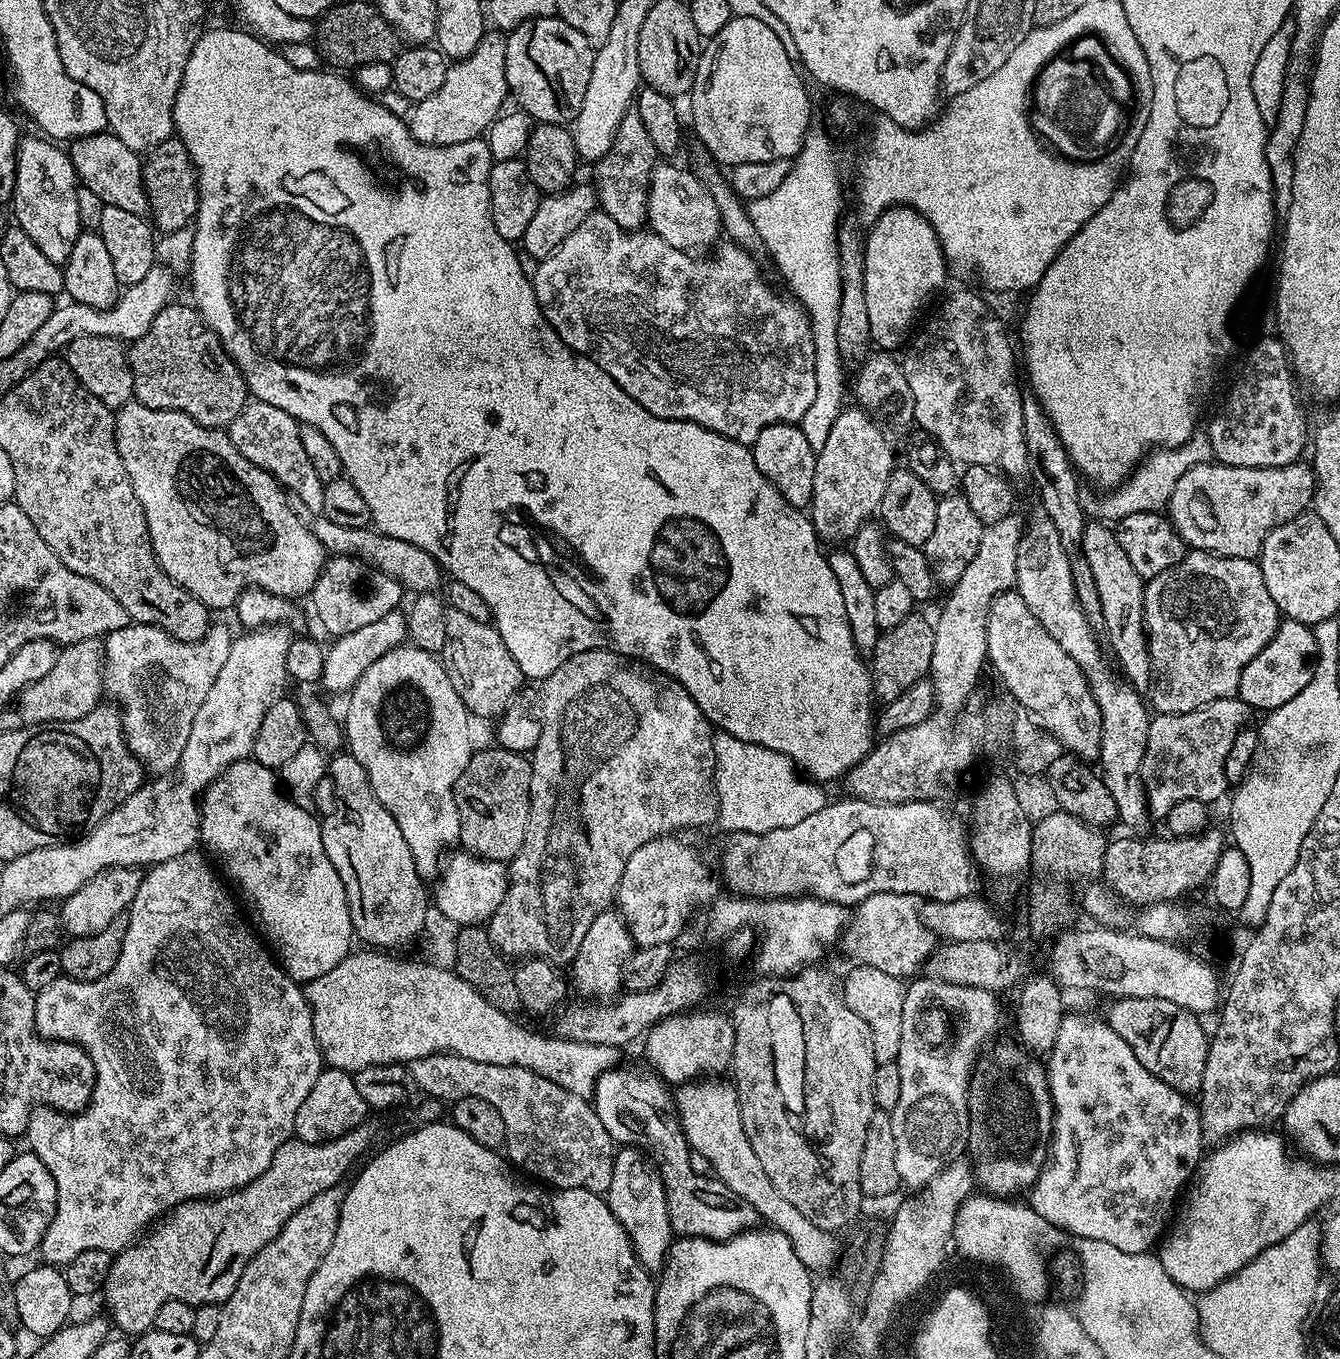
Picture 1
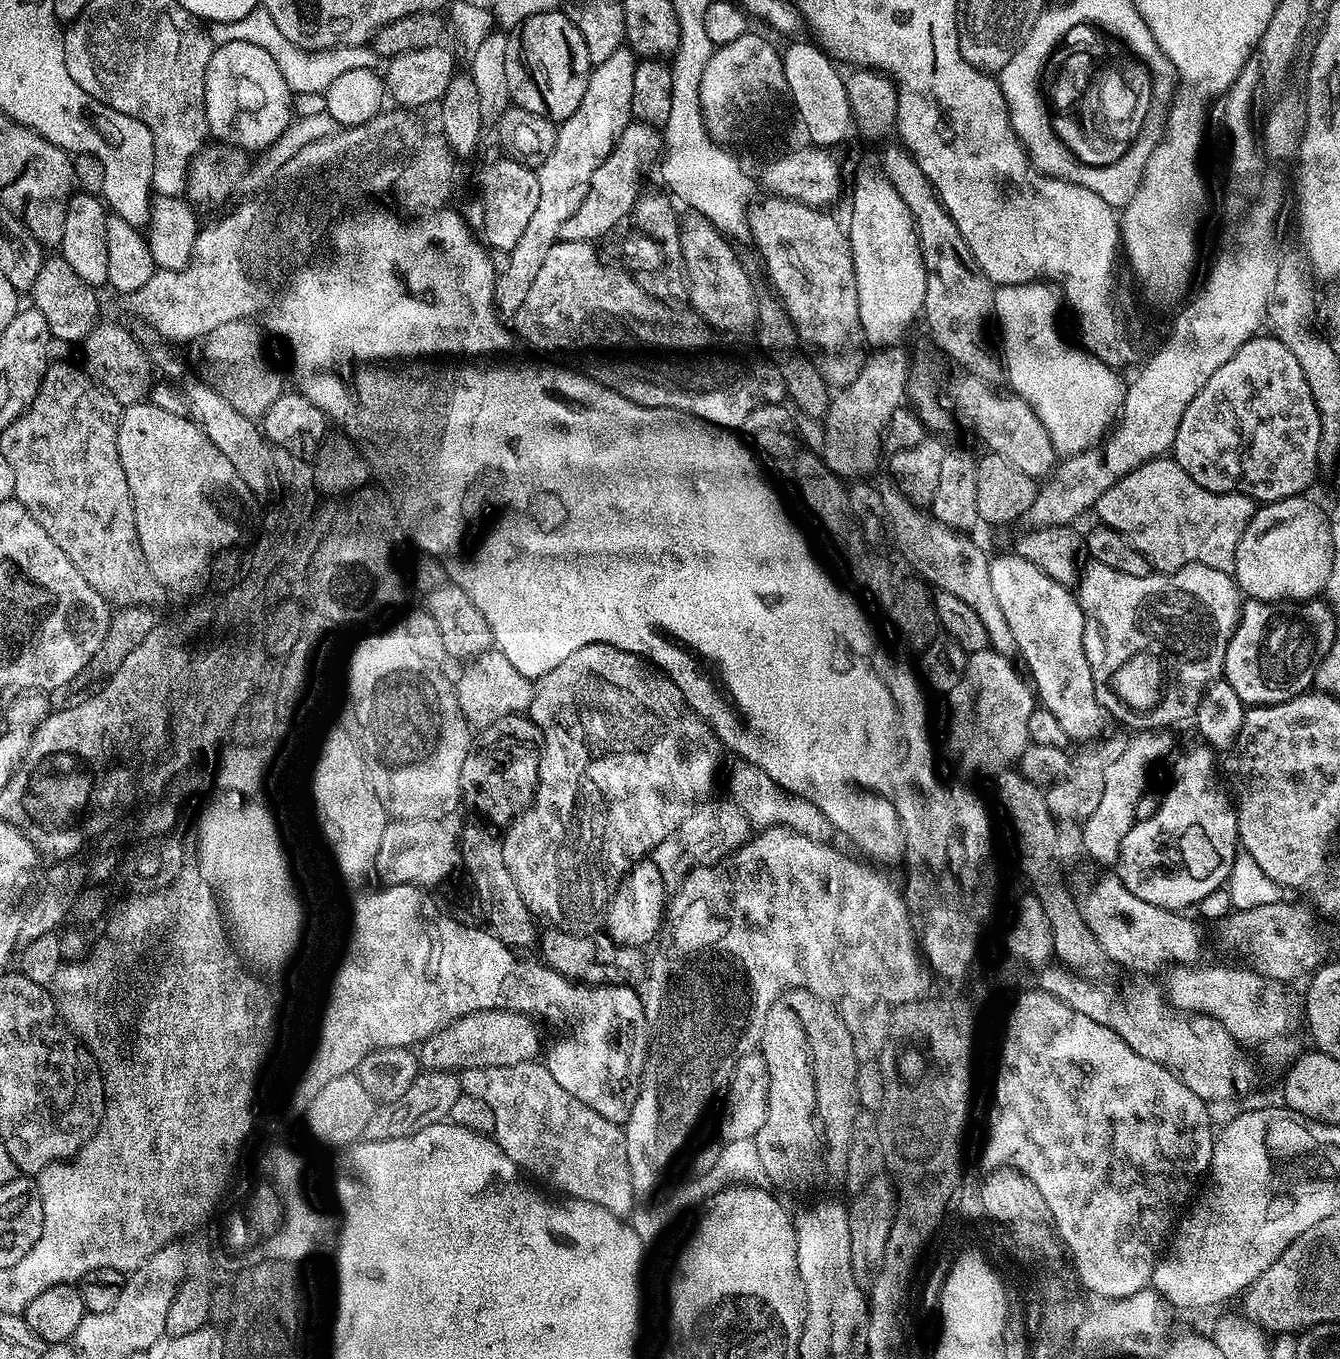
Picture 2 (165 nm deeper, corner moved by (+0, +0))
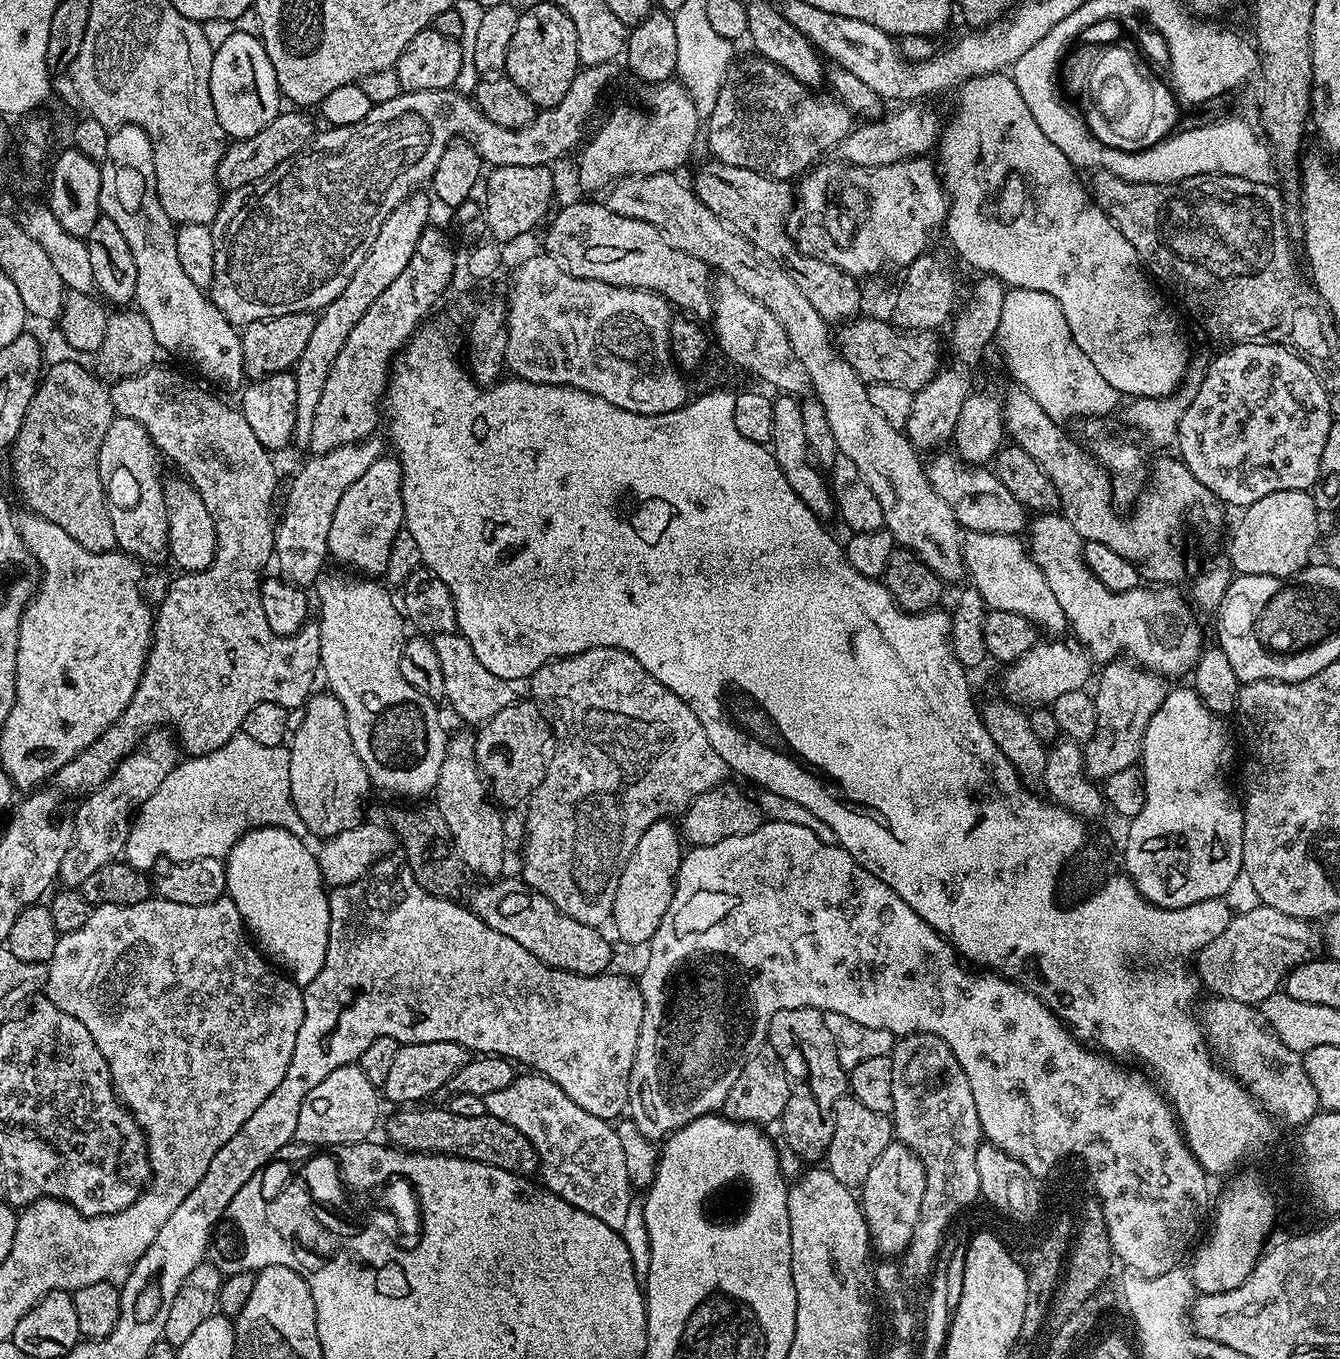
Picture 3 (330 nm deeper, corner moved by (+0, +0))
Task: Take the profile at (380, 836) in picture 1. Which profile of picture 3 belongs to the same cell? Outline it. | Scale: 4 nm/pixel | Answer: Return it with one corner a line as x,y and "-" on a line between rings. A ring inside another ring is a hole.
323,691
309,696
302,709
304,717
297,728
295,725
287,745
292,801
305,829
319,838
333,836
361,823
365,819
364,795
370,789
366,766
362,766
354,742
350,742
346,710
331,691

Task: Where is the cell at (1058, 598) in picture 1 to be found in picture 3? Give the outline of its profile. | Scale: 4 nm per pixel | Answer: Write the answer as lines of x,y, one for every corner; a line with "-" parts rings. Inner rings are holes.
968,532
963,541
964,571
971,587
978,590
978,594
984,600
985,605
993,612
1013,612
1022,614
1027,620
1031,620
1037,629
1044,628
1048,634
1060,634
1068,628
1066,614
1062,614
1062,606
1058,606
1058,598
1050,591
1050,586
1044,577
1044,571
1032,561
1029,549
1020,536
1003,536
1002,534
986,534
985,532

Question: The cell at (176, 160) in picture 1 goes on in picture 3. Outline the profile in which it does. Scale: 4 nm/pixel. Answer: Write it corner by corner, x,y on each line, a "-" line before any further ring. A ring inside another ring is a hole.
284,110
267,124
262,131
254,134
249,140
232,140
224,149
224,157
216,167
216,183
221,189
231,190
252,184
256,180
266,178
270,170
274,170
286,158
298,154
304,145
312,139
314,127
303,116
300,110
-
292,111
292,112
288,112

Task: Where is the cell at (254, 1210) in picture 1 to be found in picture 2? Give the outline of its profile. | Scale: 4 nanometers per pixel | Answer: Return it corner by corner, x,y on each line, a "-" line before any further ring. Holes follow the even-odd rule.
421,1071
414,1082
410,1082
402,1098
394,1098
385,1104
377,1103
373,1107
364,1136
370,1140
406,1138
410,1134
418,1134
418,1130
426,1130
426,1126
445,1123
454,1102
461,1094
460,1077
457,1073

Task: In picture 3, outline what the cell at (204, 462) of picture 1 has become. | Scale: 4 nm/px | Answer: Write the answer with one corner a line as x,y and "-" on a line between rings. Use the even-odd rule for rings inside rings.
116,416
98,454
100,479
104,481
104,495
108,501
110,522
114,526
116,548
121,552
136,557
148,566
160,566
169,559
168,555
168,512
164,508
164,484
160,480
161,457
156,451
156,444
148,437
146,430
125,416

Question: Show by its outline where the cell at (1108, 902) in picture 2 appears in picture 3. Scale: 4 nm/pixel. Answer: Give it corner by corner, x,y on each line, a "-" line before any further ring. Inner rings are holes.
1264,905
1255,907
1254,910
1235,913
1226,930
1197,953
1196,973
1201,985
1221,999
1240,1001
1253,1006
1262,1004
1266,998
1281,989
1287,976
1297,965
1313,959
1319,953
1317,950
1321,949
1322,938
1319,931
1313,928
1315,927
1309,921
1294,918
1275,910
1274,907

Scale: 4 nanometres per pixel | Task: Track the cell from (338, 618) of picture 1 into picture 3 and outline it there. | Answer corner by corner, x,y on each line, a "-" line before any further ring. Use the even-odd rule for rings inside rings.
381,454
342,494
338,510
334,510
328,535
328,554
333,561
353,568
353,573
368,578
380,578
387,573
390,546
404,528
404,499
402,498
402,474
400,461
392,454

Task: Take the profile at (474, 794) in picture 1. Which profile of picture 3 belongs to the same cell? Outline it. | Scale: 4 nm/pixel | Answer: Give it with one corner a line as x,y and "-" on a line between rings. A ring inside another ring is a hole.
531,699
508,704
475,733
476,763
501,805
527,801
544,777
546,753
550,748
550,725
539,704

